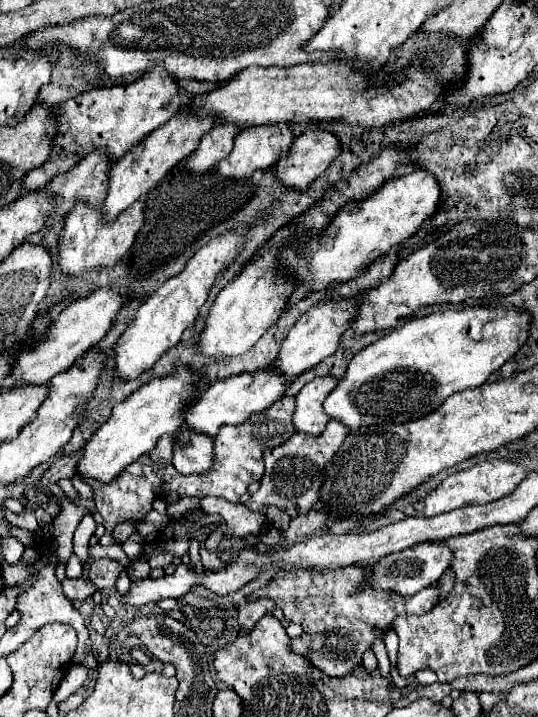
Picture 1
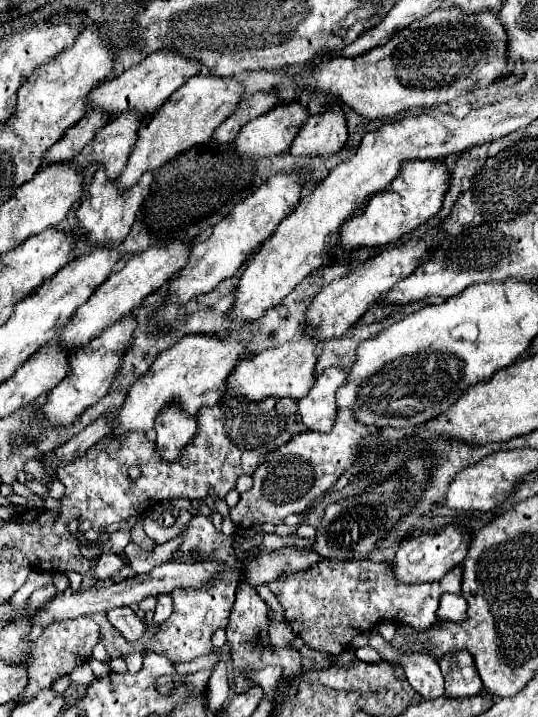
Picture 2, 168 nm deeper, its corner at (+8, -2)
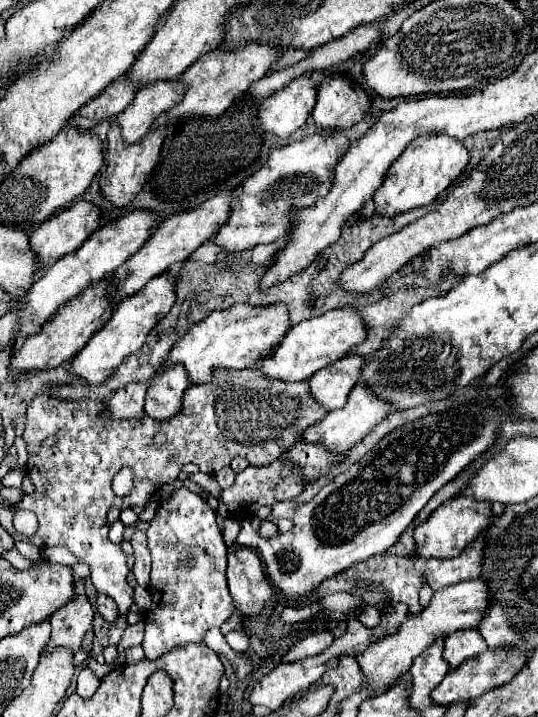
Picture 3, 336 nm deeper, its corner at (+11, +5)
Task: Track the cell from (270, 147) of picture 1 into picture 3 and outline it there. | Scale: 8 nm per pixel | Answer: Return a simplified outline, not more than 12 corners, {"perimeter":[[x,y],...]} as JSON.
{"perimeter":[[303,74],[263,100],[261,128],[289,138],[307,122],[317,86]]}

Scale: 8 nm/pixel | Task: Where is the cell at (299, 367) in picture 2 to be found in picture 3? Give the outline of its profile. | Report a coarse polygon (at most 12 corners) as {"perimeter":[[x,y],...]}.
{"perimeter":[[351,306],[291,326],[259,370],[309,380],[367,338]]}

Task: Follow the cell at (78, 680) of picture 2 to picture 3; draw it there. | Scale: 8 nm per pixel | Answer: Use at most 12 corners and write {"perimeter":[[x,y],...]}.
{"perimeter":[[91,668],[77,676],[77,694],[89,698],[99,688],[99,678]]}

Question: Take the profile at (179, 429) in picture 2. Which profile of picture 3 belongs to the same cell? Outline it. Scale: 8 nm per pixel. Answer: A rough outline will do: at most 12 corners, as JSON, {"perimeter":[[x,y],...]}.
{"perimeter":[[181,366],[161,370],[145,412],[169,420],[181,412],[189,378]]}

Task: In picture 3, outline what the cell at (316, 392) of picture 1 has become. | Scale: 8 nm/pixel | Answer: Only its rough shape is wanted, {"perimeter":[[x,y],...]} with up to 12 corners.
{"perimeter":[[347,354],[309,378],[327,410],[345,406],[363,356]]}

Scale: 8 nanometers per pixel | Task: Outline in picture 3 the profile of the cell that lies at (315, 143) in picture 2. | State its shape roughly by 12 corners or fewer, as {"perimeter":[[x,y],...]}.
{"perimeter":[[347,76],[321,82],[311,120],[343,130],[361,122],[371,96]]}

